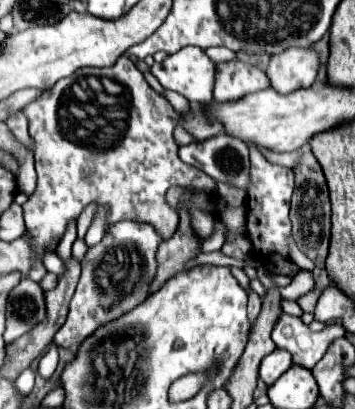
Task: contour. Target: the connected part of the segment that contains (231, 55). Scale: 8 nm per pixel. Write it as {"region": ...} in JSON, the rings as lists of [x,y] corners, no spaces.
{"region":[[[210,47],[210,49],[206,49],[206,55],[208,55],[212,61],[216,61],[216,63],[224,63],[224,61],[236,59],[236,53],[230,51],[228,47]]]}

